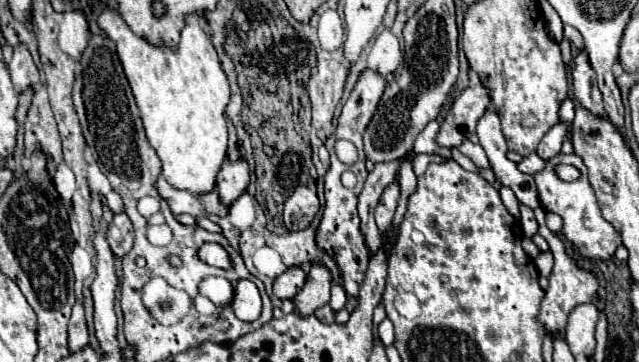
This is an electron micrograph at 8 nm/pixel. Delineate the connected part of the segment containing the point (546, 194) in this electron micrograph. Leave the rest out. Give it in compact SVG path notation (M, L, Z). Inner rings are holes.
M558 154L556 158L546 162L546 168L542 172L538 172L534 176L534 180L536 180L536 186L538 186L542 208L562 216L564 238L568 242L572 242L580 250L582 256L588 256L592 260L608 260L614 254L614 250L622 244L622 240L620 240L616 228L610 222L606 222L600 214L600 208L598 208L598 202L596 202L596 196L594 196L594 188L590 188L590 182L586 180L586 166L582 164L582 158L576 156L576 154L570 154L570 156ZM556 164L572 164L582 172L582 176L574 182L562 182L554 172Z

